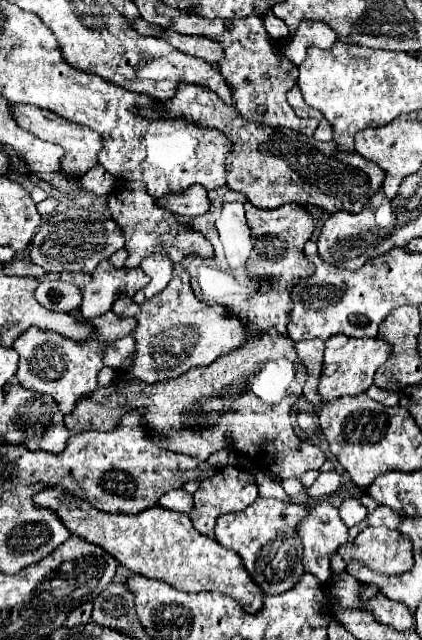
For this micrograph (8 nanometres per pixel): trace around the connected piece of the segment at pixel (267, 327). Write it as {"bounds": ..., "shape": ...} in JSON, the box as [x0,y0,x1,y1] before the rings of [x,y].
{"bounds":[183,204,315,340],"shape":[[[283,204],[275,210],[263,210],[253,206],[253,220],[249,220],[253,234],[253,252],[245,268],[231,270],[227,264],[219,264],[219,258],[199,258],[189,254],[183,258],[183,268],[191,276],[193,292],[205,304],[221,304],[229,314],[243,324],[247,340],[259,340],[267,332],[287,334],[287,320],[291,310],[291,288],[295,282],[311,276],[313,264],[303,254],[303,244],[313,234],[315,222],[311,214],[299,204]]]}

